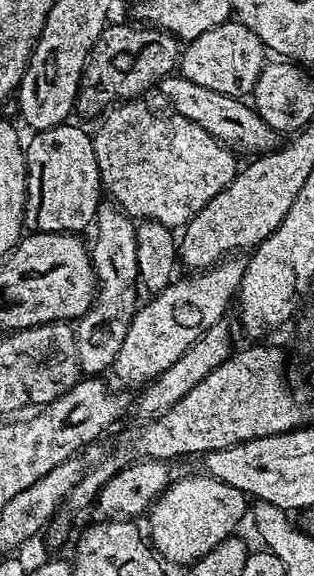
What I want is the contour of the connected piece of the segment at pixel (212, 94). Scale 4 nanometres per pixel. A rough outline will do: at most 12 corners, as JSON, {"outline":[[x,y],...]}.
{"outline":[[181,74],[156,92],[177,115],[231,150],[265,154],[279,143],[245,99]]}

